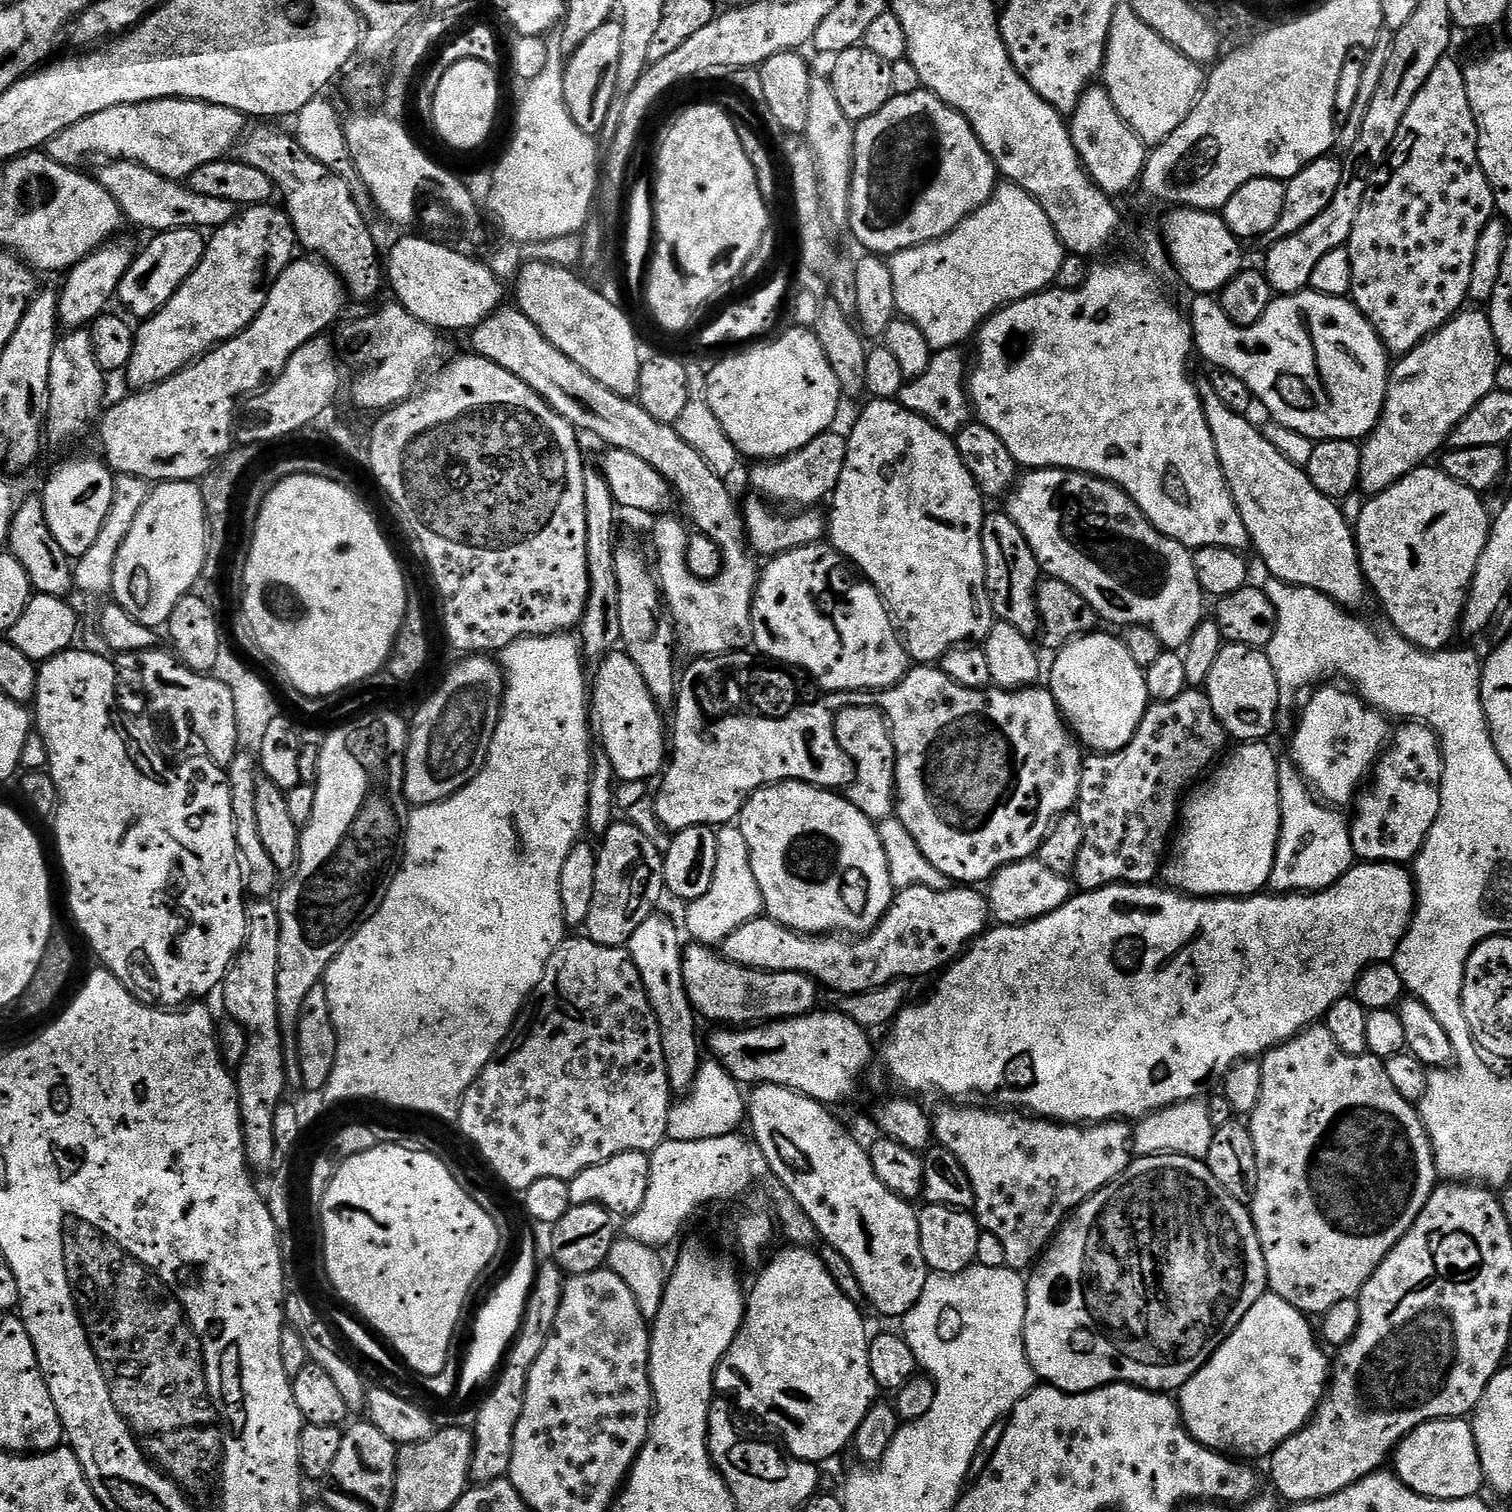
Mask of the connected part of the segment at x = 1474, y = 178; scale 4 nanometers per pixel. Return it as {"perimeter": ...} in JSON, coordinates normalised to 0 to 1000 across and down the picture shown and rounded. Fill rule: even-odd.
{"perimeter":[[[960,39],[951,41],[943,57],[935,62],[921,98],[906,117],[890,162],[893,176],[896,176],[893,198],[923,237],[937,230],[969,203],[978,157],[989,140],[988,128],[978,104],[978,83],[970,65],[968,45]]]}

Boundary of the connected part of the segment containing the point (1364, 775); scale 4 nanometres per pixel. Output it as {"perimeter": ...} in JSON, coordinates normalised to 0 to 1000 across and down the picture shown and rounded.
{"perimeter":[[[871,454],[867,458],[868,460],[857,479],[853,502],[875,531],[879,533],[894,532],[919,491],[919,476],[891,454],[876,454]]]}

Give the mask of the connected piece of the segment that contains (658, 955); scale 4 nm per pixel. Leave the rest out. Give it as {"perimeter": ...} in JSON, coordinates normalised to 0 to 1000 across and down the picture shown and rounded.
{"perimeter":[[[433,604],[430,607],[427,607],[427,610],[425,610],[425,612],[422,612],[422,615],[419,615],[419,618],[415,621],[414,626],[415,626],[415,630],[417,632],[418,632],[418,636],[419,636],[419,639],[422,639],[422,644],[425,644],[425,652],[427,652],[427,657],[430,660],[430,665],[431,666],[431,667],[433,668],[433,671],[435,673],[435,681],[438,684],[438,697],[440,700],[440,710],[442,711],[442,715],[443,716],[443,718],[444,719],[445,723],[455,724],[458,722],[458,717],[460,716],[460,711],[462,710],[462,706],[463,706],[464,703],[464,703],[464,698],[463,698],[463,693],[464,693],[464,696],[464,696],[464,685],[464,685],[464,688],[463,688],[462,684],[460,683],[460,675],[462,675],[462,670],[461,670],[460,667],[458,666],[458,663],[456,663],[456,660],[455,659],[455,655],[454,655],[454,649],[452,649],[452,645],[451,644],[451,636],[452,636],[452,627],[451,626],[451,624],[450,624],[450,614],[448,613],[448,611],[448,611],[448,614],[447,614],[447,611],[446,611],[446,609],[441,608],[440,606],[437,606],[437,605],[437,604]]]}

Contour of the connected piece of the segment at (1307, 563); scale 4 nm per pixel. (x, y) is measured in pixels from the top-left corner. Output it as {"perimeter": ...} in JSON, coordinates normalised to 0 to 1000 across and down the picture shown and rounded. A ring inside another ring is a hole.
{"perimeter":[[[792,251],[791,257],[812,323],[825,351],[827,362],[833,364],[839,375],[838,380],[851,386],[872,390],[886,401],[897,403],[906,390],[899,376],[896,349],[889,342],[886,337],[888,335],[875,328],[866,319],[863,310],[848,303],[825,275],[812,271],[803,261],[801,251]]]}

